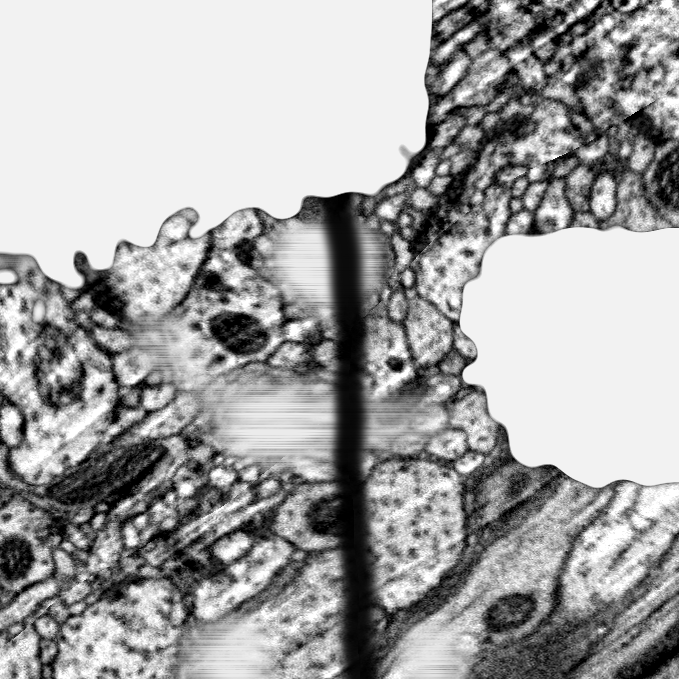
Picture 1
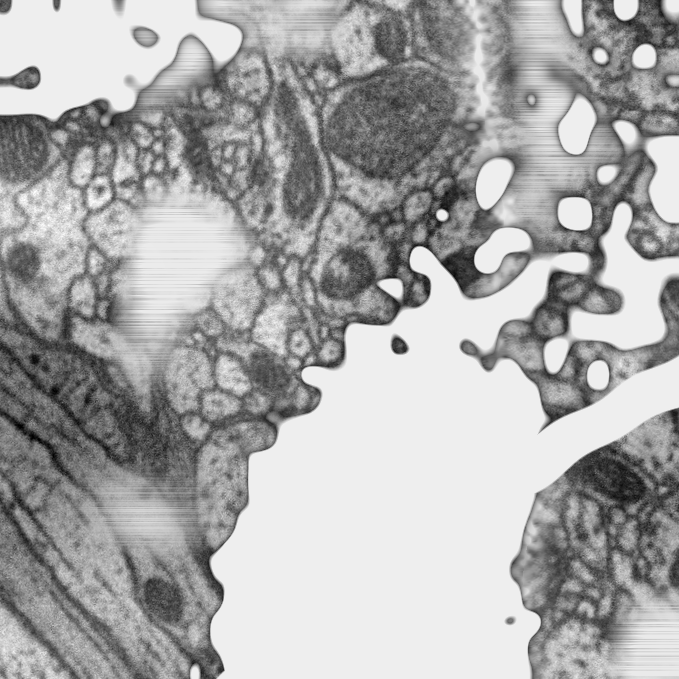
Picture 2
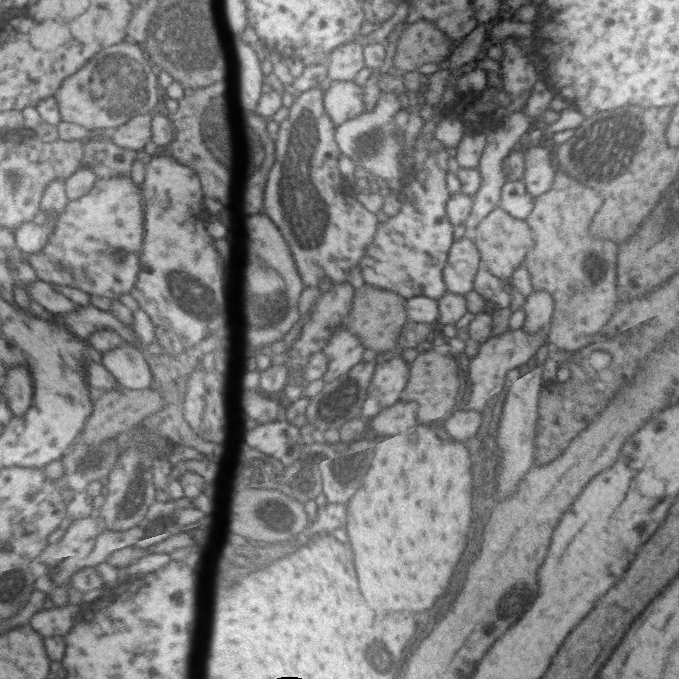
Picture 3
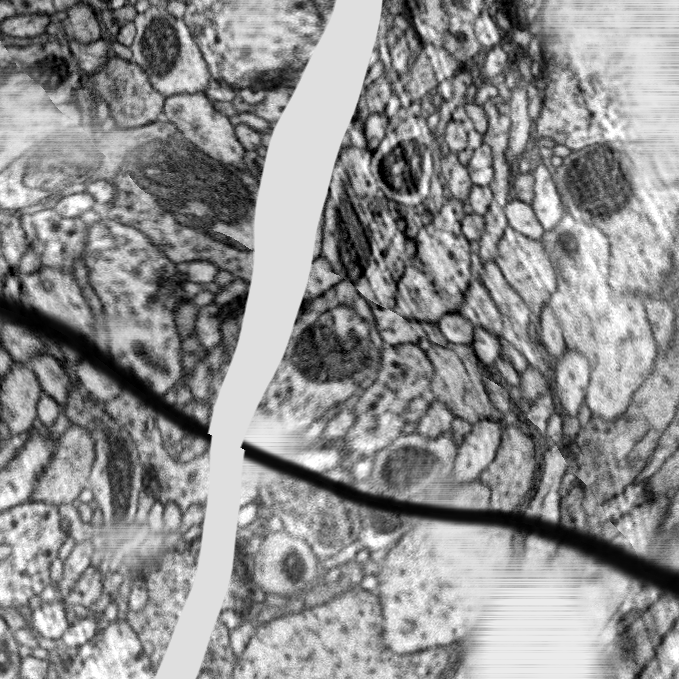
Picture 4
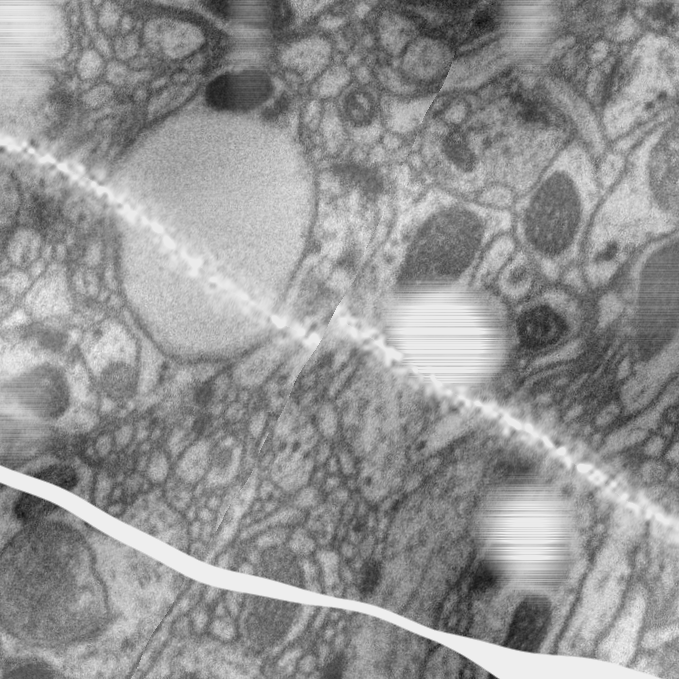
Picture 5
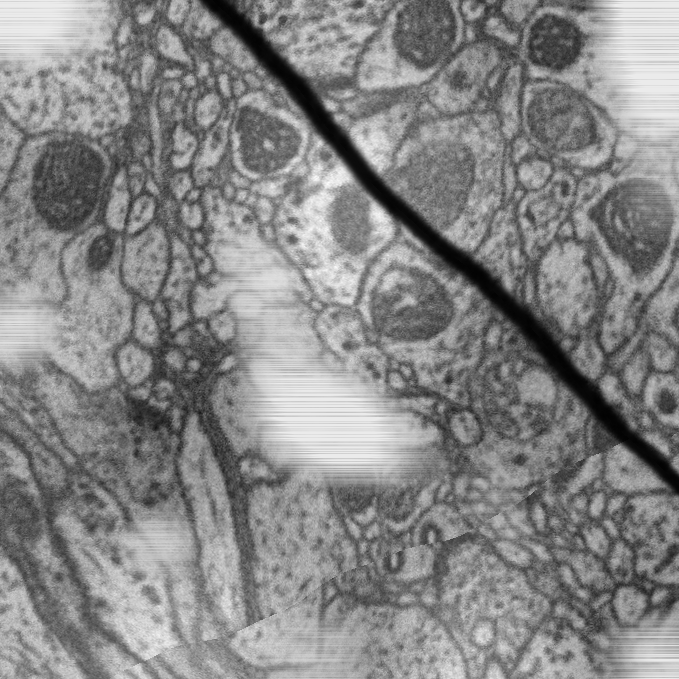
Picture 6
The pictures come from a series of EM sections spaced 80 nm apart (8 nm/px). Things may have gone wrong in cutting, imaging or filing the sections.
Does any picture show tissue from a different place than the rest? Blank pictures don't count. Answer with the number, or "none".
5

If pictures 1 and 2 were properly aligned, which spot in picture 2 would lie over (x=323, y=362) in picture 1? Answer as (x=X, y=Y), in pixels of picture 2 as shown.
(x=390, y=306)

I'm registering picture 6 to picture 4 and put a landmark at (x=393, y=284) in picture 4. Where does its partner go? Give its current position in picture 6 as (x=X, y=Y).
(x=303, y=263)

